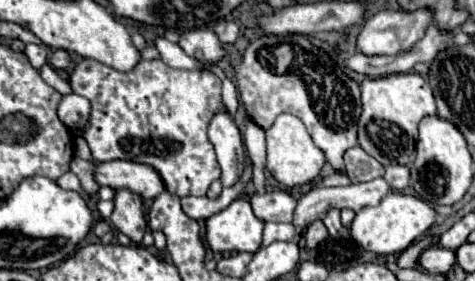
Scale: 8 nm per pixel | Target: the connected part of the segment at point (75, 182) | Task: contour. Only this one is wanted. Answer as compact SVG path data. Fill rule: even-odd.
M66 172L64 176L60 176L60 178L58 178L58 186L62 186L64 190L74 190L74 192L84 194L84 190L82 190L82 186L80 186L80 180L78 180L76 174L72 174L72 172Z

